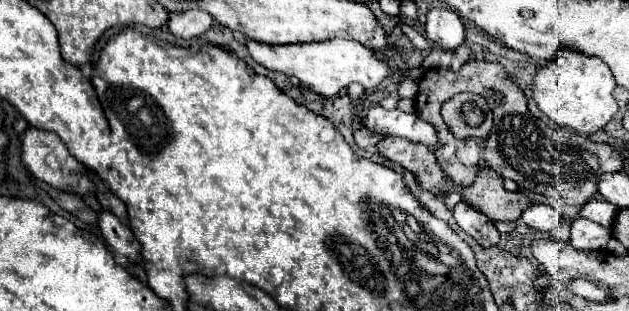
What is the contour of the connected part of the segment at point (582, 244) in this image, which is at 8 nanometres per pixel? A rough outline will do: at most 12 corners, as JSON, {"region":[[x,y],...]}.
{"region":[[587,220],[571,222],[571,246],[605,250],[611,230]]}

